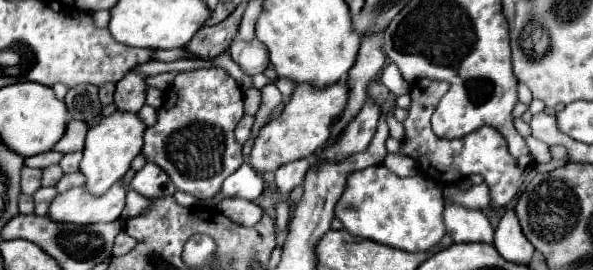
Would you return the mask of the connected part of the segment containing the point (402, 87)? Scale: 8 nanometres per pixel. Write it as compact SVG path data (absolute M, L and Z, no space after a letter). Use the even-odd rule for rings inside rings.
M388 64L382 72L382 82L384 86L394 92L396 96L402 96L402 94L408 94L410 92L410 84L400 76L400 70L396 64Z

